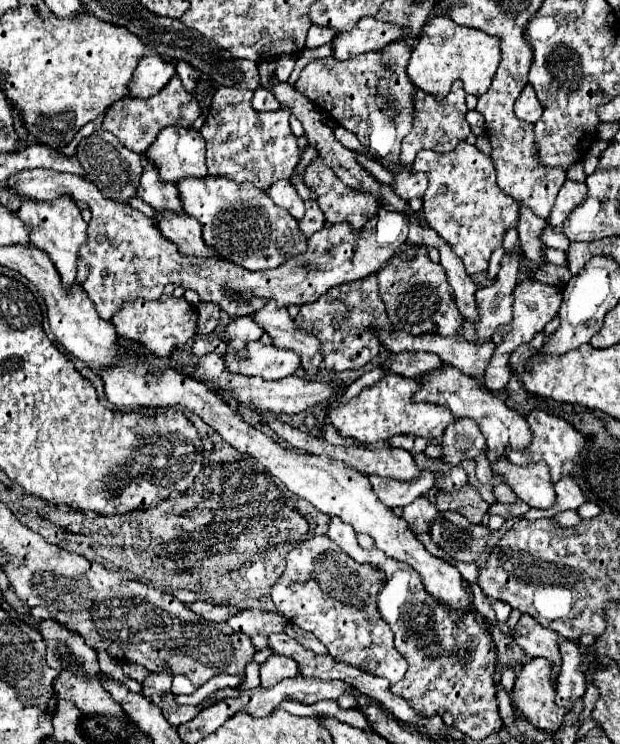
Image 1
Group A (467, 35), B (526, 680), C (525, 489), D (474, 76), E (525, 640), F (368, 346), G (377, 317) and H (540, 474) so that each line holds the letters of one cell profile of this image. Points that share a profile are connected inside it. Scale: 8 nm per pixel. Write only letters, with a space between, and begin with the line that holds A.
A D
B
C H
E
F G

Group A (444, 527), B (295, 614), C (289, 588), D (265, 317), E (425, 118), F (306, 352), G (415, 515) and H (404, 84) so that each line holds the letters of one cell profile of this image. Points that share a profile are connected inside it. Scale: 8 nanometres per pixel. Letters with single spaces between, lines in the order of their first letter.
A
B C
D F
E
G
H

